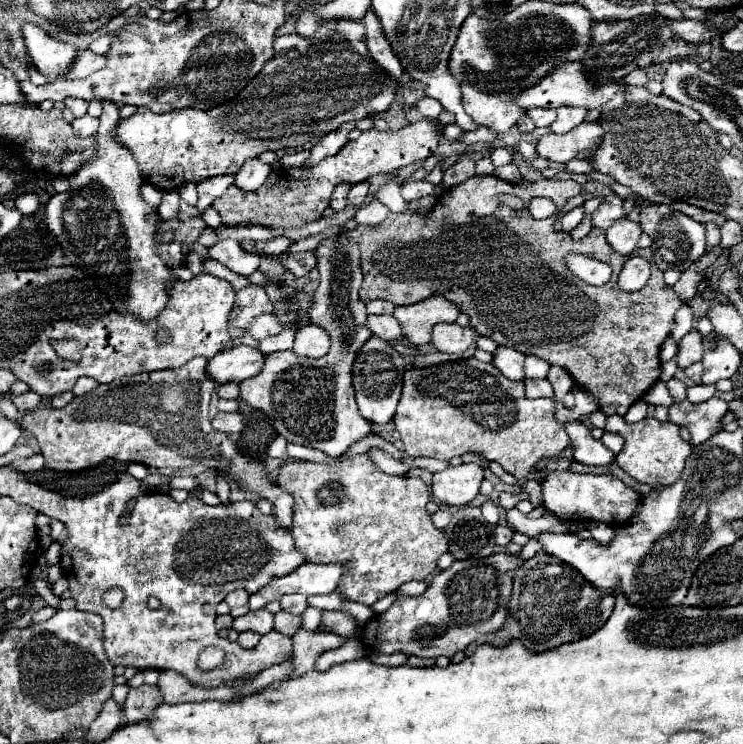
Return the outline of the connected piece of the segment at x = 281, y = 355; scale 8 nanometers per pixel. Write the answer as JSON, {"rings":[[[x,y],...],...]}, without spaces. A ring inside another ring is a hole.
{"rings":[[[336,236],[324,240],[314,254],[318,258],[320,286],[314,292],[310,316],[318,316],[318,326],[330,332],[330,352],[318,360],[300,358],[292,350],[268,354],[262,370],[254,378],[240,382],[240,398],[262,410],[288,442],[340,456],[350,444],[374,432],[372,424],[360,416],[352,388],[354,358],[372,334],[366,328],[366,304],[358,296],[362,286],[358,246],[346,236]]]}

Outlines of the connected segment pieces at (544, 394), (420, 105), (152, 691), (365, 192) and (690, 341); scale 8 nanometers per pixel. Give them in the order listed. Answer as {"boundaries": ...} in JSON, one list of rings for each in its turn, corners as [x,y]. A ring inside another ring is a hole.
{"boundaries":[[[[524,380],[528,398],[554,398],[554,390],[548,380]]],[[[428,96],[421,98],[415,104],[415,107],[427,119],[436,119],[443,111],[442,105],[437,100],[434,100]]],[[[142,684],[138,688],[130,688],[128,698],[122,706],[122,710],[124,710],[122,724],[138,724],[138,722],[152,718],[154,710],[160,704],[162,704],[162,694],[160,694],[158,686]]],[[[368,182],[354,184],[354,186],[350,188],[350,192],[348,192],[348,204],[352,204],[352,206],[362,206],[362,204],[366,204],[368,196],[370,196],[370,184],[368,184]]],[[[690,330],[680,342],[678,342],[678,354],[676,364],[680,370],[686,366],[698,362],[702,358],[702,334],[698,330]]]]}

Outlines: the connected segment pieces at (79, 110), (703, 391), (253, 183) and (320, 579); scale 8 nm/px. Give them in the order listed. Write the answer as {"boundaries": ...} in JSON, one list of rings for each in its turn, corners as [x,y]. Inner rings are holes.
{"boundaries":[[[[66,98],[59,103],[59,106],[69,108],[75,118],[80,118],[87,113],[89,102],[82,99]]],[[[714,384],[690,386],[690,388],[688,388],[688,400],[690,400],[692,404],[696,404],[696,402],[704,402],[704,400],[712,398],[714,392],[716,392],[716,386]]],[[[250,158],[244,162],[240,172],[234,176],[236,178],[234,184],[246,192],[254,192],[266,182],[270,172],[272,172],[272,168],[268,164],[264,164],[260,158]]],[[[302,564],[282,578],[274,578],[258,594],[250,596],[248,608],[260,610],[284,594],[328,594],[338,586],[344,564]]]]}

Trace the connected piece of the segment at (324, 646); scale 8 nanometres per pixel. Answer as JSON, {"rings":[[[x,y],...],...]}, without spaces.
{"rings":[[[304,628],[298,630],[292,638],[294,658],[292,658],[292,672],[288,674],[288,678],[296,678],[310,672],[314,668],[314,660],[318,654],[322,654],[324,650],[336,648],[342,642],[346,642],[346,638],[340,638],[332,632],[318,632],[318,630],[306,632]]]}

